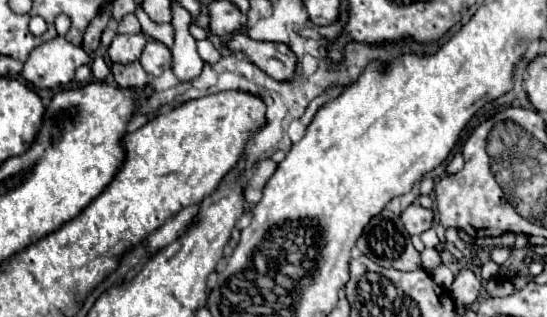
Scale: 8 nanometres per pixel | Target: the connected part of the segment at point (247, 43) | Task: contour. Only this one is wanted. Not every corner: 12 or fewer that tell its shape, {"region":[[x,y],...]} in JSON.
{"region":[[246,34],[228,40],[278,82],[290,82],[298,64],[286,44],[256,42]]}

